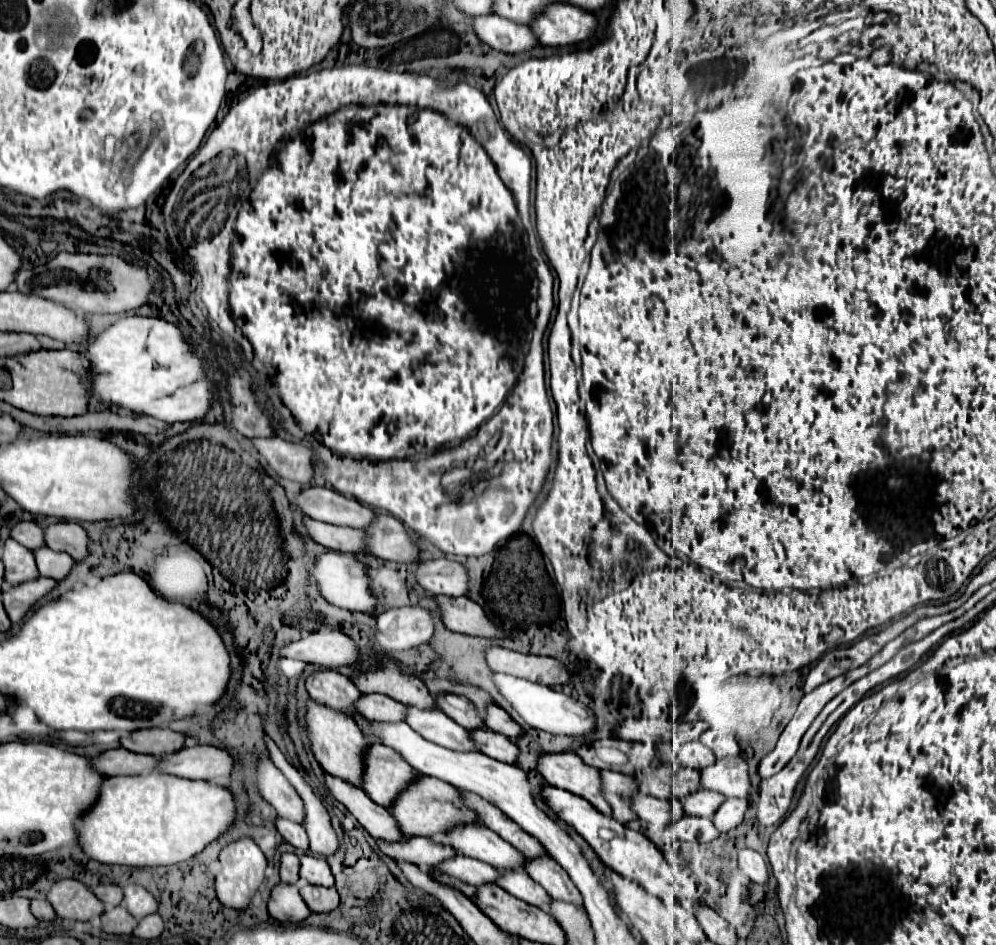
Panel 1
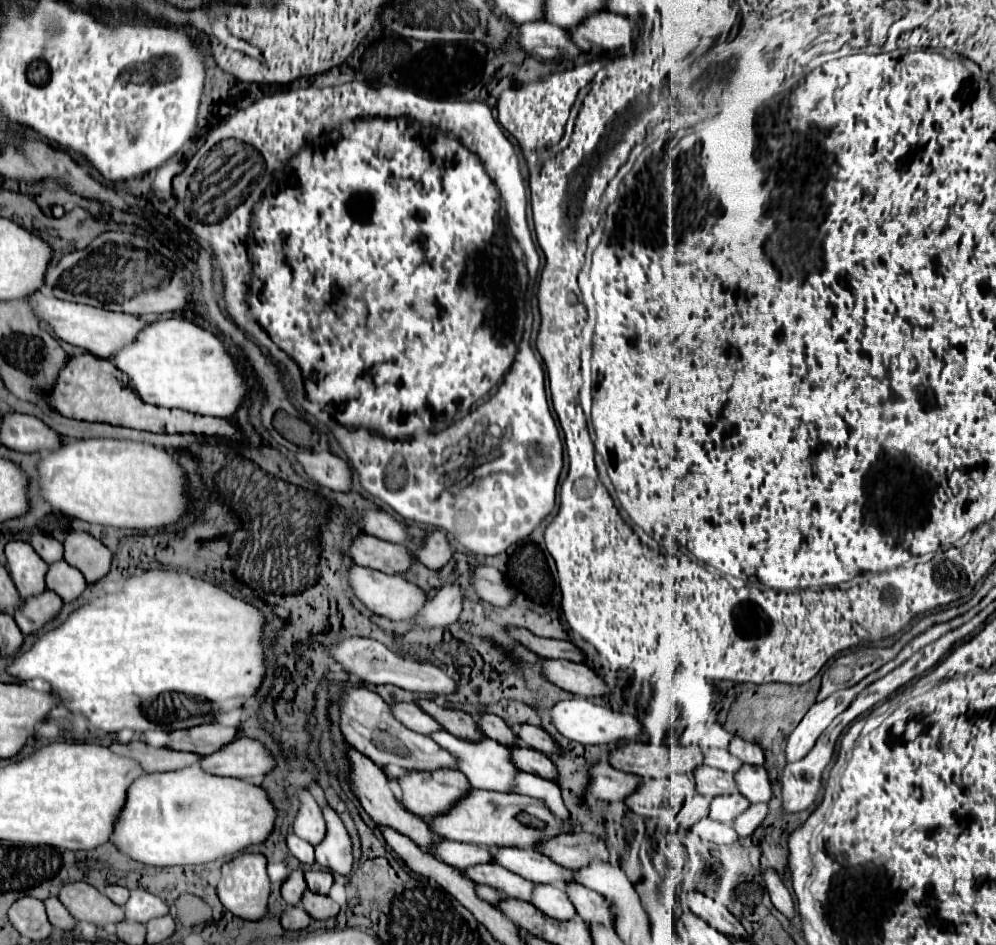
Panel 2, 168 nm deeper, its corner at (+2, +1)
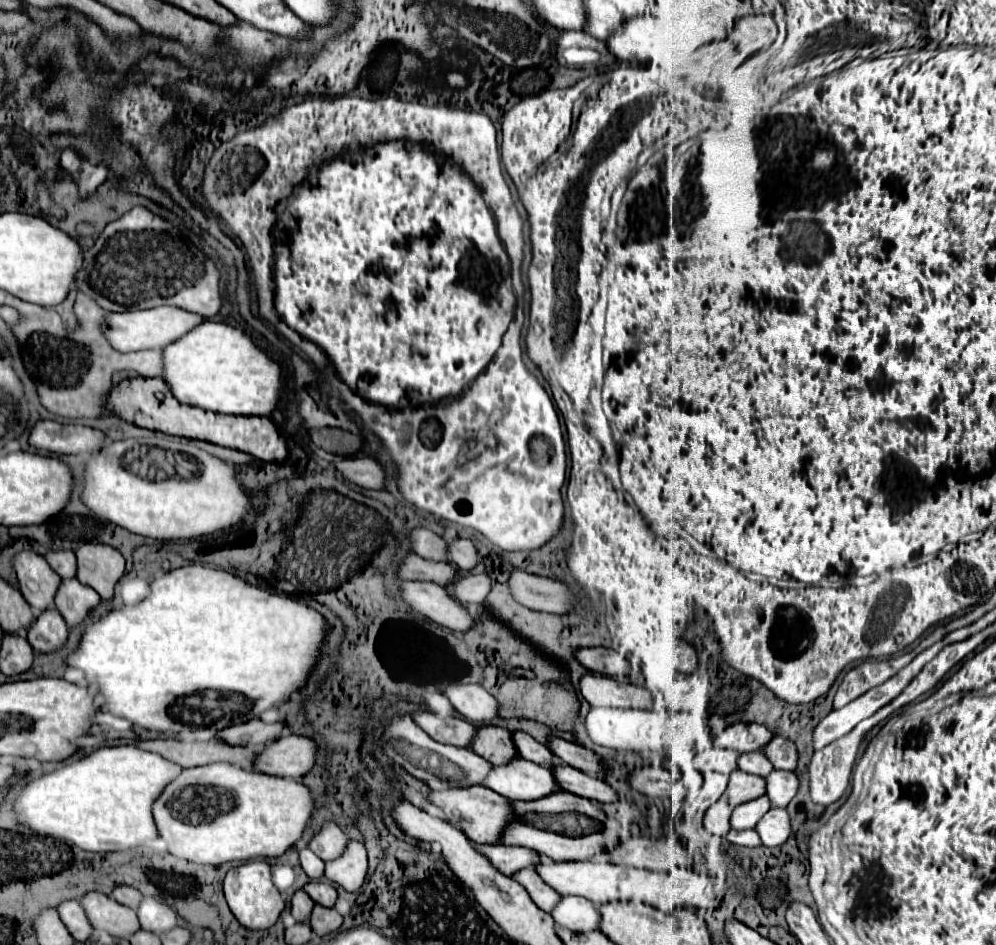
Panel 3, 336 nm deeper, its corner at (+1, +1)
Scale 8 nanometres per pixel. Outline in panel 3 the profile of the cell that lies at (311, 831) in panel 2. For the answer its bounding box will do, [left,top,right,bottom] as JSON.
[310,823,350,861]

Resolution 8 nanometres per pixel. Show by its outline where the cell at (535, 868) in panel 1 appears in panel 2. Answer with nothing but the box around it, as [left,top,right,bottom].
[565,881,611,925]

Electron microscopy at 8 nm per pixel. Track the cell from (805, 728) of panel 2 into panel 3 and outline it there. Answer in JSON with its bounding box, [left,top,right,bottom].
[814,623,980,749]

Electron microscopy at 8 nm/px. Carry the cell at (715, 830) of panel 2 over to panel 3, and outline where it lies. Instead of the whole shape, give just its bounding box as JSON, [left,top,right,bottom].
[726,831,762,847]

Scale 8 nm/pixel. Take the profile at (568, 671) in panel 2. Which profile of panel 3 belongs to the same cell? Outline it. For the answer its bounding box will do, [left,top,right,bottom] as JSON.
[580,675,654,709]

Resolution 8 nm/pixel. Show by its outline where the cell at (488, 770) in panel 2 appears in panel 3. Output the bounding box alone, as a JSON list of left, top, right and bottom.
[484,757,562,801]

